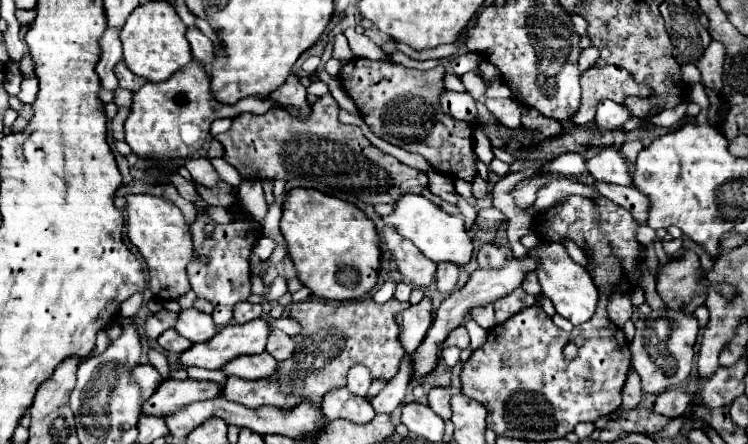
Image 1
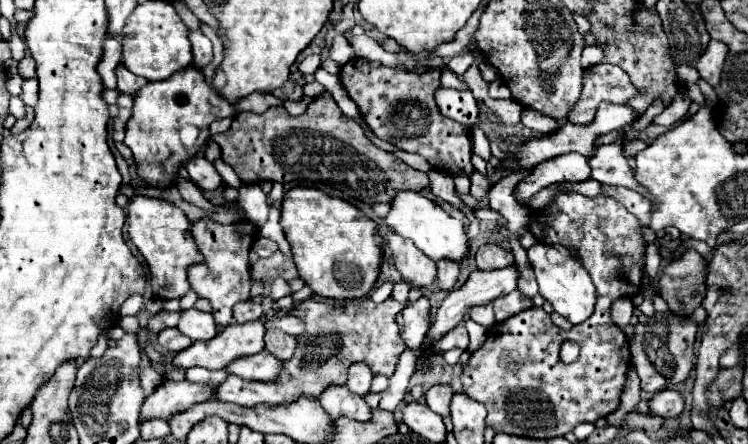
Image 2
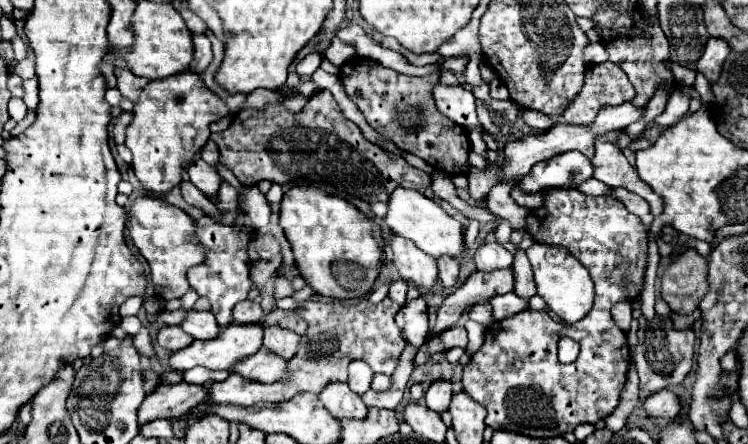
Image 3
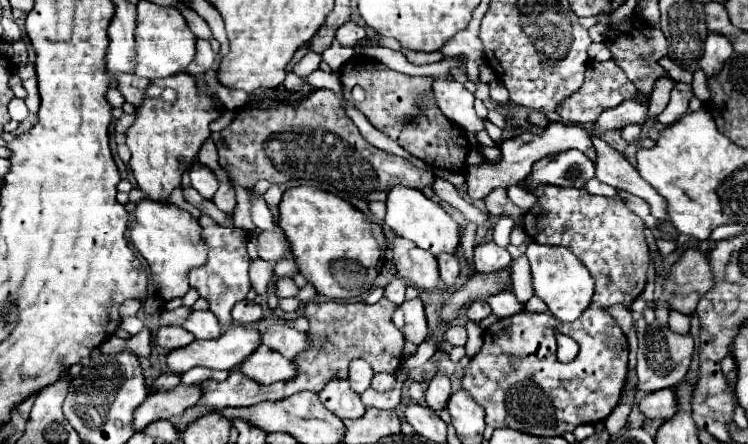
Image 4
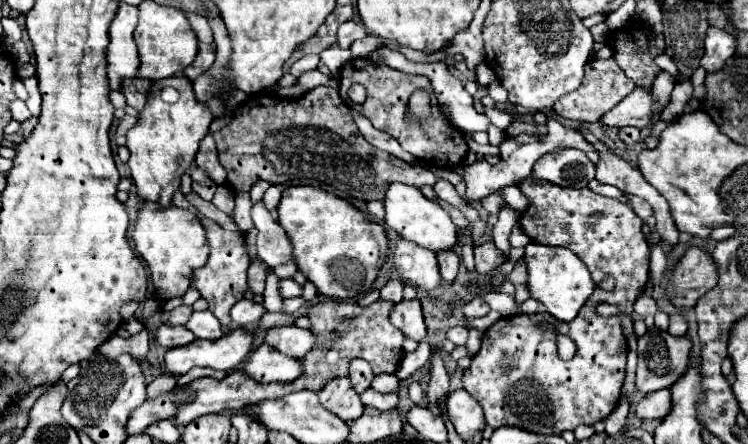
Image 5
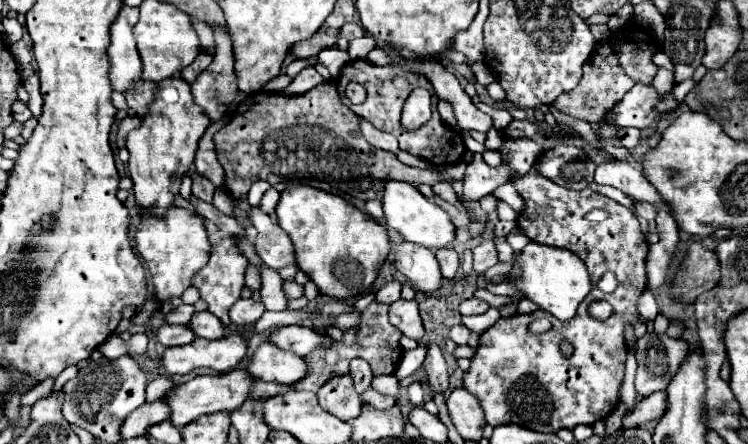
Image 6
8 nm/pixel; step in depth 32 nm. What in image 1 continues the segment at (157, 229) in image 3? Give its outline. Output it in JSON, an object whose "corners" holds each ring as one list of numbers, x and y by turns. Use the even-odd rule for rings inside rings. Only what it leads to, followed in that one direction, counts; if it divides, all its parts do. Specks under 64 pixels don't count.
{"corners":[[146,194,126,196,126,234,128,240,138,248,148,264,150,290,160,300,176,300,190,290,186,278,186,266,194,258,194,244,190,236,190,226,184,220,180,208,170,200]]}

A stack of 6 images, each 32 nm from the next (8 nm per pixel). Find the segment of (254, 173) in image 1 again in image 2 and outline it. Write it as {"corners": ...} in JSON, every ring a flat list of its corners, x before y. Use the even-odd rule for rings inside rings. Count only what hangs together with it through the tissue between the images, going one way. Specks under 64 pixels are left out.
{"corners":[[324,92,316,96,304,114,290,116,284,106,272,106,264,114,254,112,238,112,232,120,232,126,222,134,212,134,212,140,220,144,222,150,222,162,234,168,238,178,244,184,254,184,260,180,280,182,286,186,314,186,324,190,326,194,334,194,334,190,342,192,348,198,358,198,362,202,374,204,374,202,390,202,394,198,394,192,398,190,416,190,422,192,428,188,428,176,426,172,410,168,406,162,396,158,390,152,380,150,374,146,362,132,362,128,348,120,342,120,342,110,330,96,330,92]]}

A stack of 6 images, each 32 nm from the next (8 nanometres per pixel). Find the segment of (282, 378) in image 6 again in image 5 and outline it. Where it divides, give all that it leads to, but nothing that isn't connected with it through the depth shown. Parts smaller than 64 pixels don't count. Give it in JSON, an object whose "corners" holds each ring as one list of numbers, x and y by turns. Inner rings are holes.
{"corners":[[262,344,252,352,248,362,244,364,244,372,258,382,288,384,288,382,300,378,300,374,304,372,304,366,302,366,300,358,284,356,276,348]]}

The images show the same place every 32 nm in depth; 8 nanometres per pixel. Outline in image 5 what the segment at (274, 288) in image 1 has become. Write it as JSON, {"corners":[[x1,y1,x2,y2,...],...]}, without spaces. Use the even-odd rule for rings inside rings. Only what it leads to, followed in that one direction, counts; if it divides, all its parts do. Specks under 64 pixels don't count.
{"corners":[[282,280,280,288,282,288,282,296,284,298,296,298,296,296,302,294,302,286,296,284,294,280]]}

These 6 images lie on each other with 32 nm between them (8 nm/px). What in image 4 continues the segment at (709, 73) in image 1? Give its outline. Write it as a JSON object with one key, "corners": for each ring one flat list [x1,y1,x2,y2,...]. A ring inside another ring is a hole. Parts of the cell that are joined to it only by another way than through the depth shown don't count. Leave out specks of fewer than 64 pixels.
{"corners":[[708,32,704,54,700,58,700,68,706,72,706,76,718,74,728,56,732,56,732,40,728,40,724,34]]}

